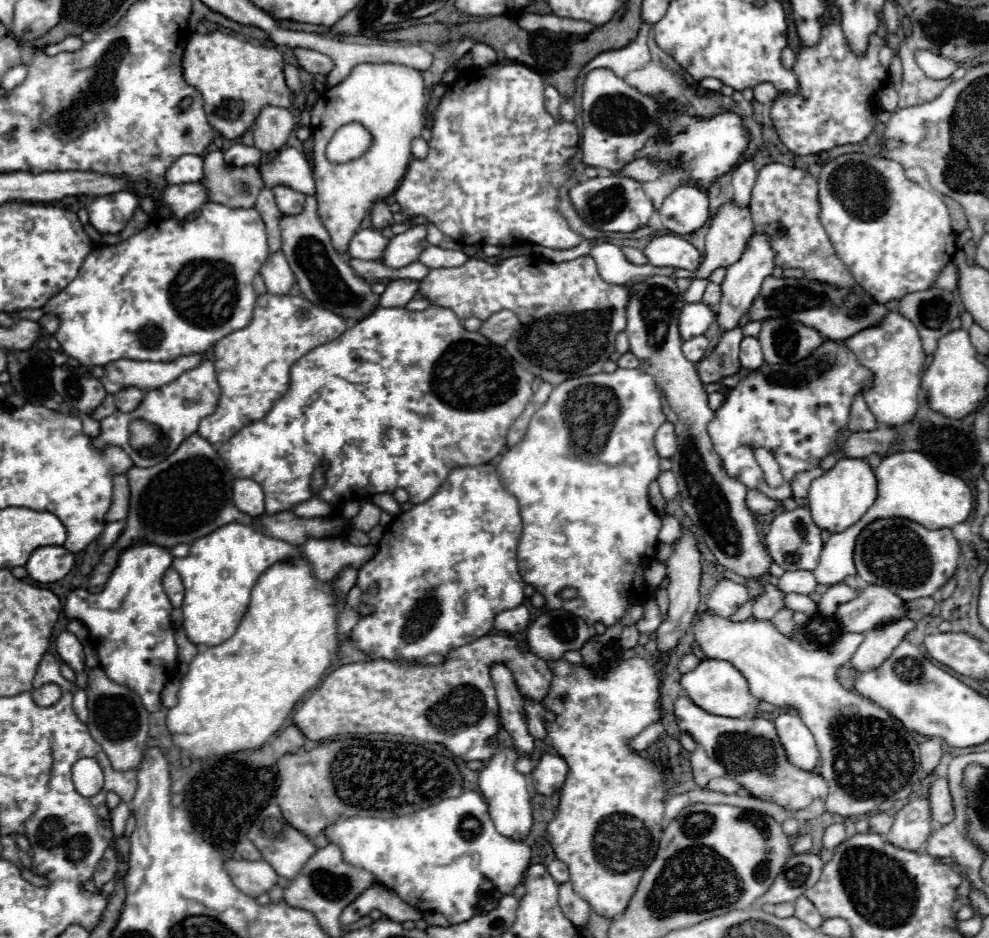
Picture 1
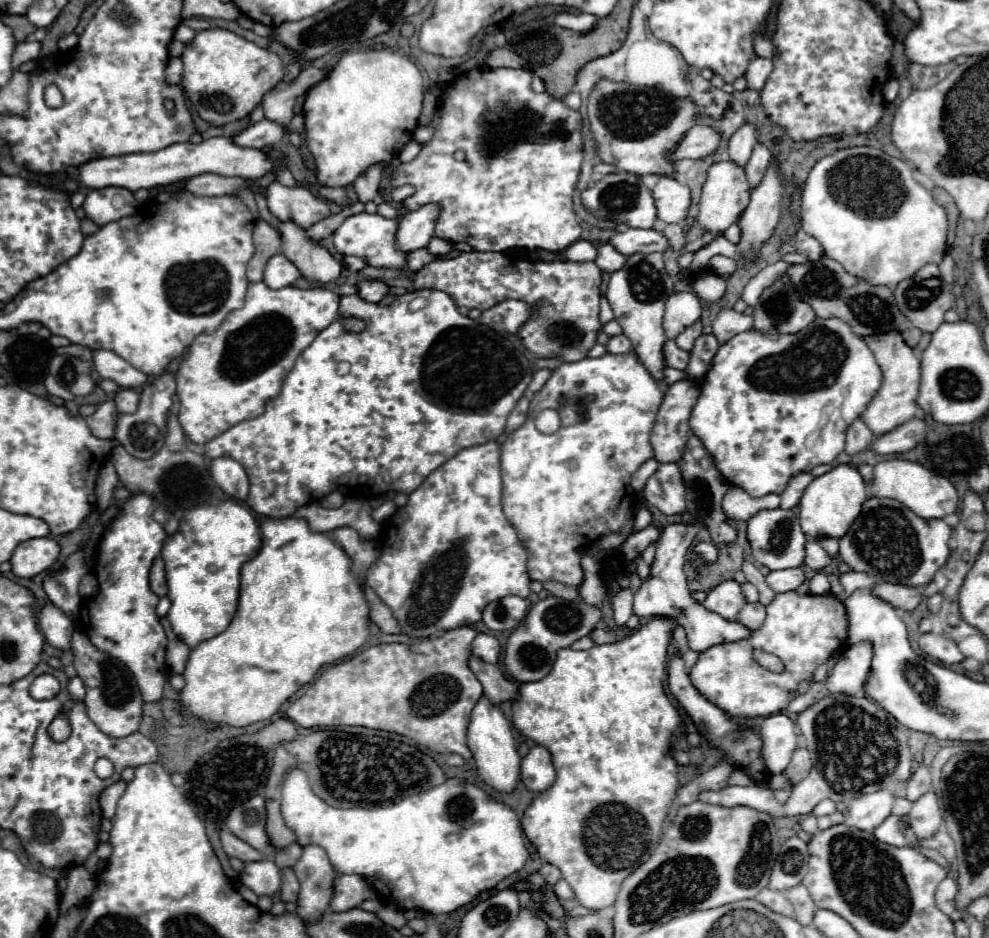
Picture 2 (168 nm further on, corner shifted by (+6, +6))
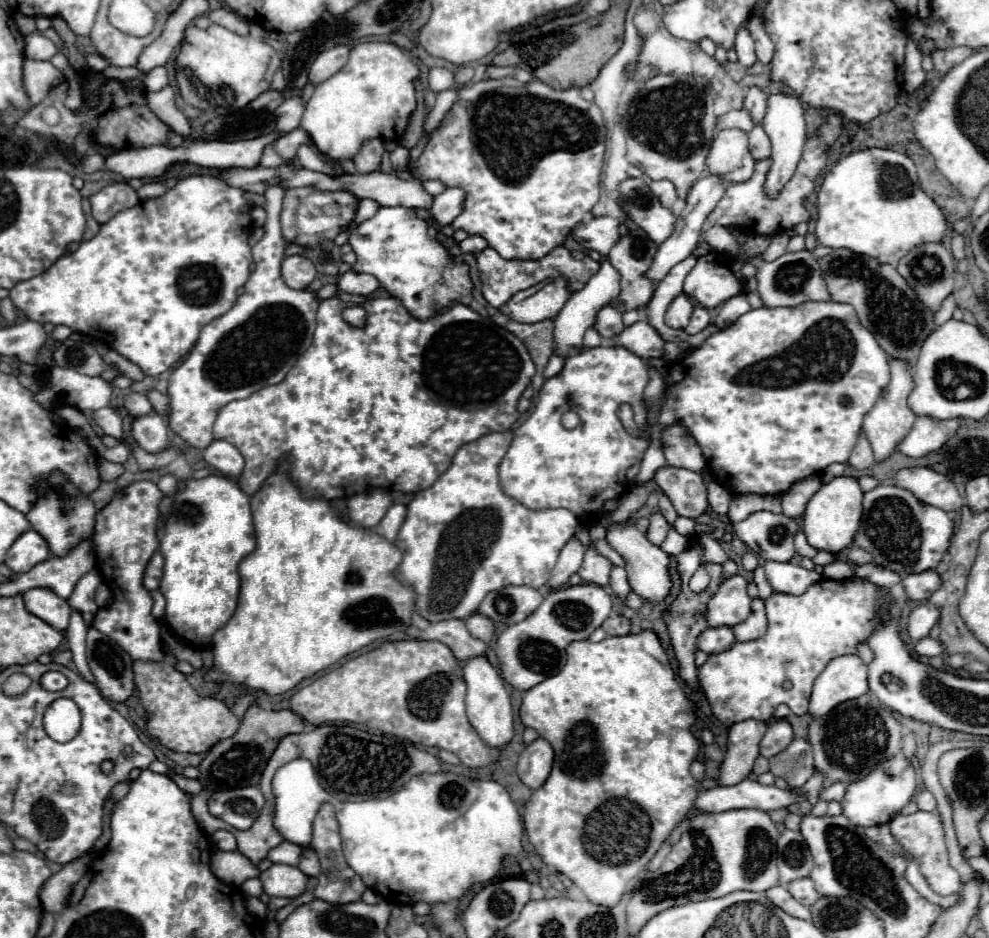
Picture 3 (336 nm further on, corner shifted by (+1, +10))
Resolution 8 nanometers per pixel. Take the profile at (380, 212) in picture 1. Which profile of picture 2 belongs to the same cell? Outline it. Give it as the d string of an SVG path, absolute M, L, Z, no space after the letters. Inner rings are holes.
M371 166L365 174L361 174L361 176L355 180L353 188L355 188L355 192L357 192L359 202L367 204L367 202L371 202L371 200L377 196L379 184L381 184L381 174L383 174L383 168L381 168L381 166Z

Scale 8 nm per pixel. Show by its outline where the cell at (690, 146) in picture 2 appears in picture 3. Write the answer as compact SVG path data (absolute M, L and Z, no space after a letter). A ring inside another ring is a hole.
M740 108L740 110L732 110L732 112L724 114L724 116L720 116L718 118L718 130L722 126L738 126L740 130L748 132L748 130L752 130L756 126L756 122L754 122L752 114L746 108Z

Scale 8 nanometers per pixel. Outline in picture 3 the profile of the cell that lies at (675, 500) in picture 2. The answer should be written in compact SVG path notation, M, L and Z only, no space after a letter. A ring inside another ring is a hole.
M664 466L656 472L654 482L670 498L680 516L694 520L706 512L706 482L698 472Z

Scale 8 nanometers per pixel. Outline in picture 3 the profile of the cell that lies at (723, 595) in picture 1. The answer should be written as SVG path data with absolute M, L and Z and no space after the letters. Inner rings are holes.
M732 576L724 580L718 592L708 602L708 624L712 628L728 626L734 628L736 624L744 622L750 616L750 596L746 594L746 578Z

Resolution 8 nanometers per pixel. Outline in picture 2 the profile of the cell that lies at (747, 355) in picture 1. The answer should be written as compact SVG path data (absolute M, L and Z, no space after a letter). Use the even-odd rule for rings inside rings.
M721 310L713 320L713 334L721 344L729 342L733 336L747 332L753 326L753 318L739 314L735 310Z

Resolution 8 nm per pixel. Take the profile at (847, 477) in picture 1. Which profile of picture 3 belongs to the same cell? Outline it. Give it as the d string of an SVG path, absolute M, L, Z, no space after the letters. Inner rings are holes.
M840 476L828 484L822 484L822 488L810 498L802 518L804 520L802 530L812 548L838 554L840 550L844 550L854 542L854 536L860 528L860 516L862 516L862 490L858 486L858 480Z

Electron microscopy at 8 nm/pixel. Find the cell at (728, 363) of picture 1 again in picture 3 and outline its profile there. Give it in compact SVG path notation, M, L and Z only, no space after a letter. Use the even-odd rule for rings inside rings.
M634 322L632 326L626 326L620 334L612 336L610 342L614 346L628 348L642 360L662 358L664 340L658 336L658 332L648 322Z

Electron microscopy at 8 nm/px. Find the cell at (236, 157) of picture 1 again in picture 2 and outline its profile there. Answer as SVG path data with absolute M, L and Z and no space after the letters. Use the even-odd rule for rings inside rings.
M261 120L235 134L231 140L243 148L265 148L279 142L283 138L283 132L285 132L283 126L277 126L275 122L269 120Z

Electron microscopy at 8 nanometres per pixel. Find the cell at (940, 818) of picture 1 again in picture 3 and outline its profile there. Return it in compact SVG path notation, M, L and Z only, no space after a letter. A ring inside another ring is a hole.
M914 812L910 816L898 814L890 824L892 836L896 838L896 842L906 850L906 854L910 854L910 858L920 862L920 874L926 878L928 886L940 894L940 896L950 896L954 892L960 892L962 882L958 872L950 866L948 862L948 850L944 844L944 828L942 828L942 820L938 814L934 812Z

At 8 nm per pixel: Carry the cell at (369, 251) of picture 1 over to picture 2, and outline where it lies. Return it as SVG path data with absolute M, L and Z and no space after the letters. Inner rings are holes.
M353 214L349 216L333 234L335 238L335 250L341 254L361 256L369 266L375 268L403 268L407 254L399 252L395 248L395 232L397 232L397 220L383 218L379 214Z

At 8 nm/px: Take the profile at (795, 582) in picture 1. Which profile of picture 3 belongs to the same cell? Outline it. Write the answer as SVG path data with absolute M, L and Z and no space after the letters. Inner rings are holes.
M766 562L766 580L780 594L802 594L808 586L818 582L822 576L814 570L806 570L794 562Z

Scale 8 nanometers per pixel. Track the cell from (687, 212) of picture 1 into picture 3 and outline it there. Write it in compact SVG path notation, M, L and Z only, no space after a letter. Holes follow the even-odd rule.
M654 180L654 182L650 182L650 192L652 192L654 196L658 196L658 200L660 200L666 208L670 208L670 206L678 200L676 190L674 190L672 182L668 182L668 180Z

